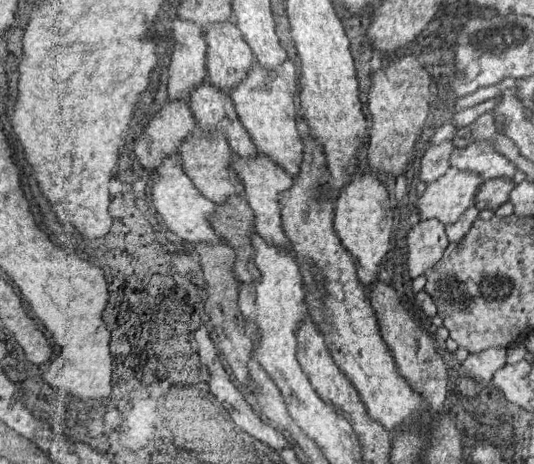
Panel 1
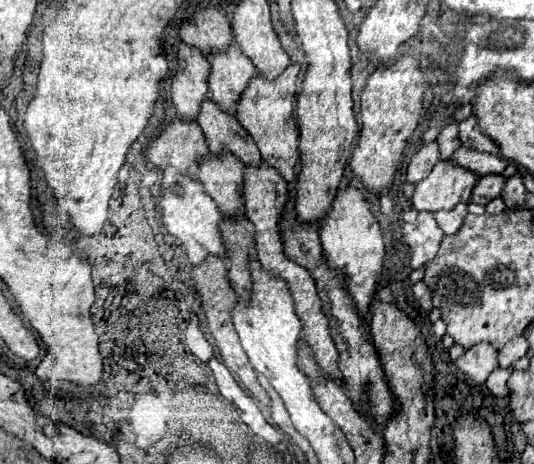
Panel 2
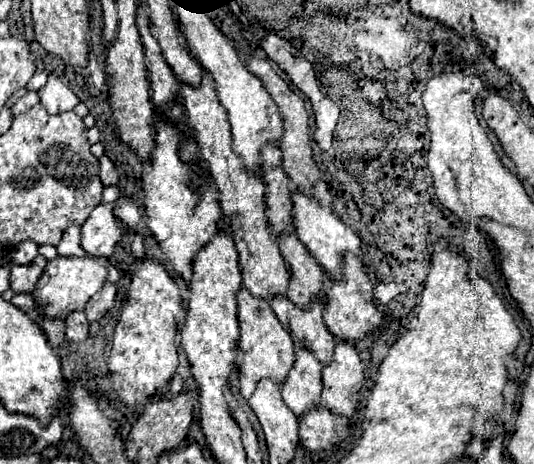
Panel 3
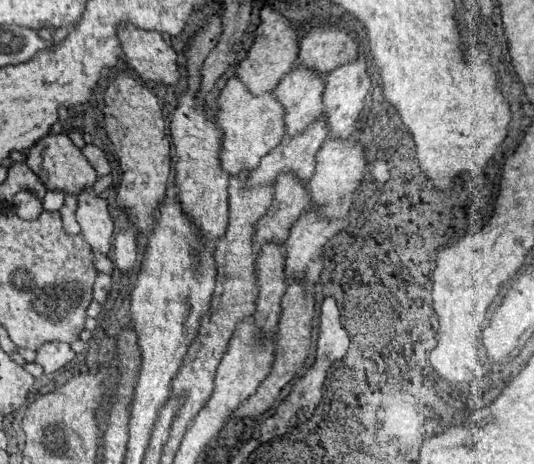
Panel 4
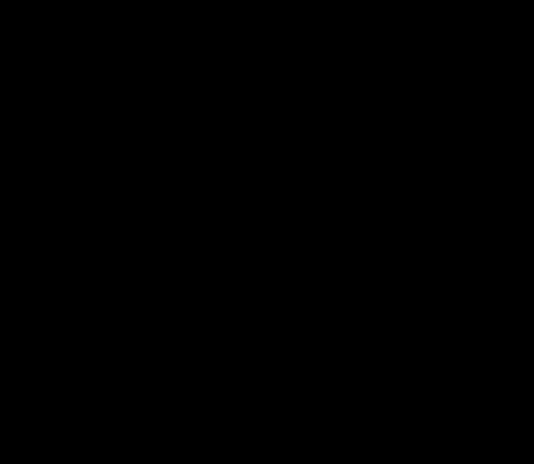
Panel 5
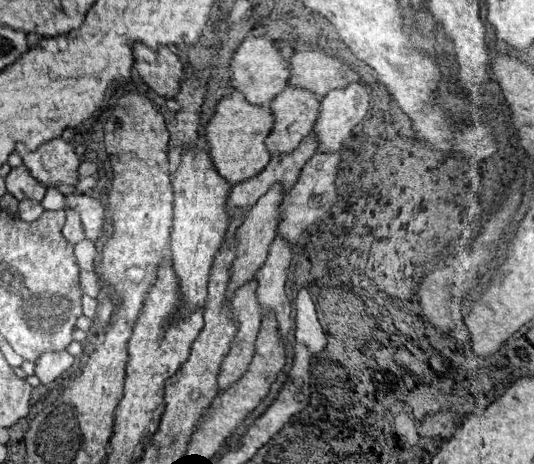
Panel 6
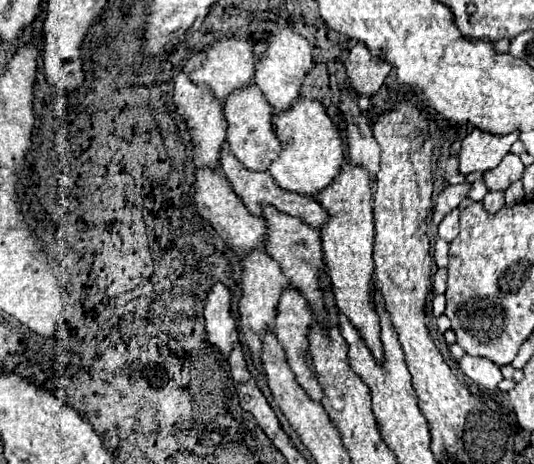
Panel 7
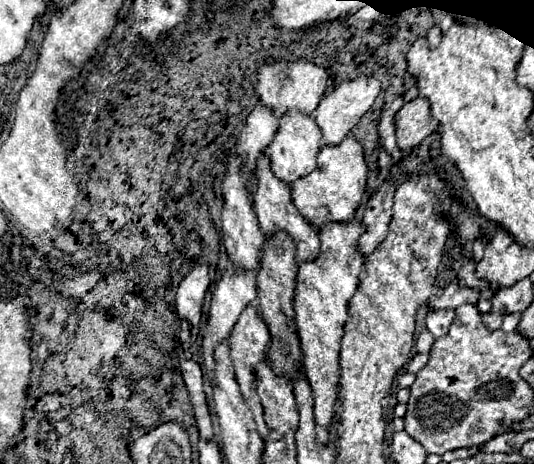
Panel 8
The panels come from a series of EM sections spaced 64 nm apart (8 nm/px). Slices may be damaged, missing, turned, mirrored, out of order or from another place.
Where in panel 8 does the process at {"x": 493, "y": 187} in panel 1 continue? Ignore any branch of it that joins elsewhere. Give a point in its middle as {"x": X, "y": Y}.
{"x": 515, "y": 301}

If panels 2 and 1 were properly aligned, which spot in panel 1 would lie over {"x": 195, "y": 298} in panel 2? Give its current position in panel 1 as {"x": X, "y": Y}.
{"x": 211, "y": 292}

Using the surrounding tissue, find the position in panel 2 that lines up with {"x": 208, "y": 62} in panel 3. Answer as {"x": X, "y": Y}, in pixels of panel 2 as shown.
{"x": 321, "y": 416}

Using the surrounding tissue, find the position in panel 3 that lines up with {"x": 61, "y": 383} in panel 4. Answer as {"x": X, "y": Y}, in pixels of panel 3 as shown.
{"x": 65, "y": 66}

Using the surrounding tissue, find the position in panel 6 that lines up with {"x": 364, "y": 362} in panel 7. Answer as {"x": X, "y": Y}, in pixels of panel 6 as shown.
{"x": 169, "y": 358}

